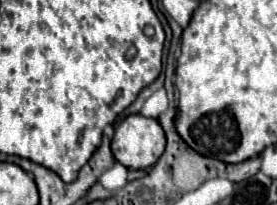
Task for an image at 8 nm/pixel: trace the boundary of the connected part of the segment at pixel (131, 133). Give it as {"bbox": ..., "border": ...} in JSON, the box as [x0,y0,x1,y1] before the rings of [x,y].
{"bbox":[111,114,165,170],"border":[[[131,114],[119,122],[111,140],[111,152],[117,162],[133,170],[155,166],[165,150],[165,132],[155,118]]]}

